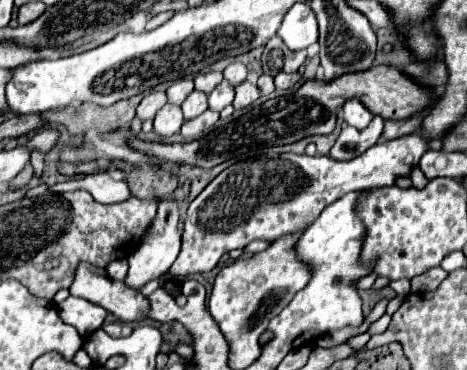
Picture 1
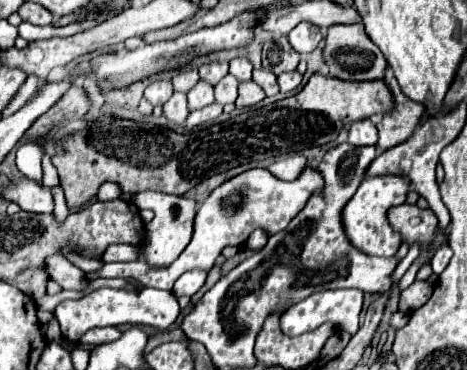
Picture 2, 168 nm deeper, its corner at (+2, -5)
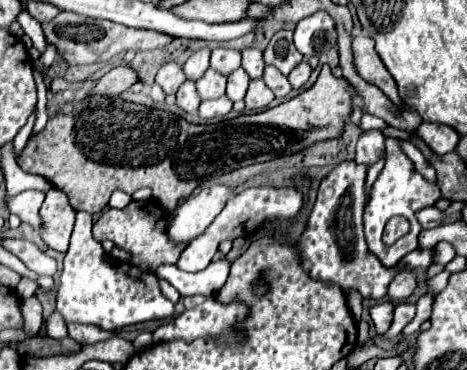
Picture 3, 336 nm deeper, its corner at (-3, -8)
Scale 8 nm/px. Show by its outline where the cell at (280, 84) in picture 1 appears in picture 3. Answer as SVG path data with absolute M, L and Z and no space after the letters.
M303 60L299 66L295 66L295 68L291 70L291 74L289 74L287 78L289 78L289 82L291 82L293 88L301 88L301 86L309 80L311 72L313 72L313 68L309 66L307 60Z

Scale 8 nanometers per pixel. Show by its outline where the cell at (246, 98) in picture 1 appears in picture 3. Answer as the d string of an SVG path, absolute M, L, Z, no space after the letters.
M251 80L247 96L245 96L245 104L247 104L247 110L261 110L261 108L269 106L269 102L273 98L275 96L273 96L271 88L263 80Z

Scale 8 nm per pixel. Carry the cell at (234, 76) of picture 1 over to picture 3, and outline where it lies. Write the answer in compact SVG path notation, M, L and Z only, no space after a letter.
M245 48L243 50L243 64L241 64L247 74L255 80L255 78L261 78L263 76L263 70L265 70L265 62L263 62L263 52L257 50L257 48Z

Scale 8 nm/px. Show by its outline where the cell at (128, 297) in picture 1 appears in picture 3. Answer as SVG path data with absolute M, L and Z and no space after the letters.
M2 238L2 246L9 252L13 252L29 270L33 270L39 276L55 276L57 262L49 258L35 242L31 240L13 240L13 238Z

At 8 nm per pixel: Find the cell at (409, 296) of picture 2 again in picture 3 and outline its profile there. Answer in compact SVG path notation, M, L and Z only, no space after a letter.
M441 272L441 274L437 274L437 276L433 276L427 284L429 284L429 290L433 292L433 294L437 294L437 292L441 292L445 286L447 286L447 280L449 280L449 276L451 276L451 272Z

